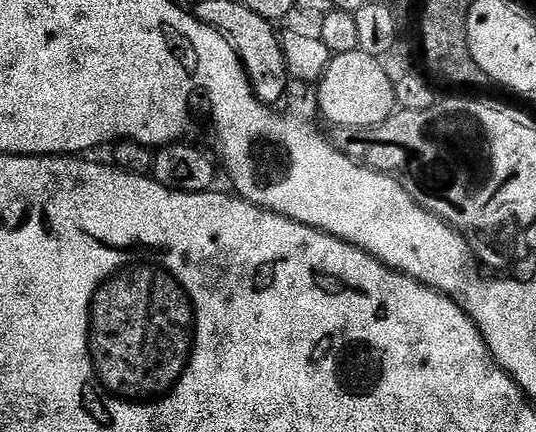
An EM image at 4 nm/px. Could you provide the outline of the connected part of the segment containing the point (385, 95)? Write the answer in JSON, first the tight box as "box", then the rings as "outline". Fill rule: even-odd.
{"box":[318,48,398,131],"outline":[[[360,48],[349,53],[337,53],[332,58],[330,67],[326,67],[326,75],[318,83],[320,113],[340,131],[349,129],[372,129],[380,125],[398,106],[394,87],[394,77],[384,70],[385,62],[379,57],[371,57]]]}

